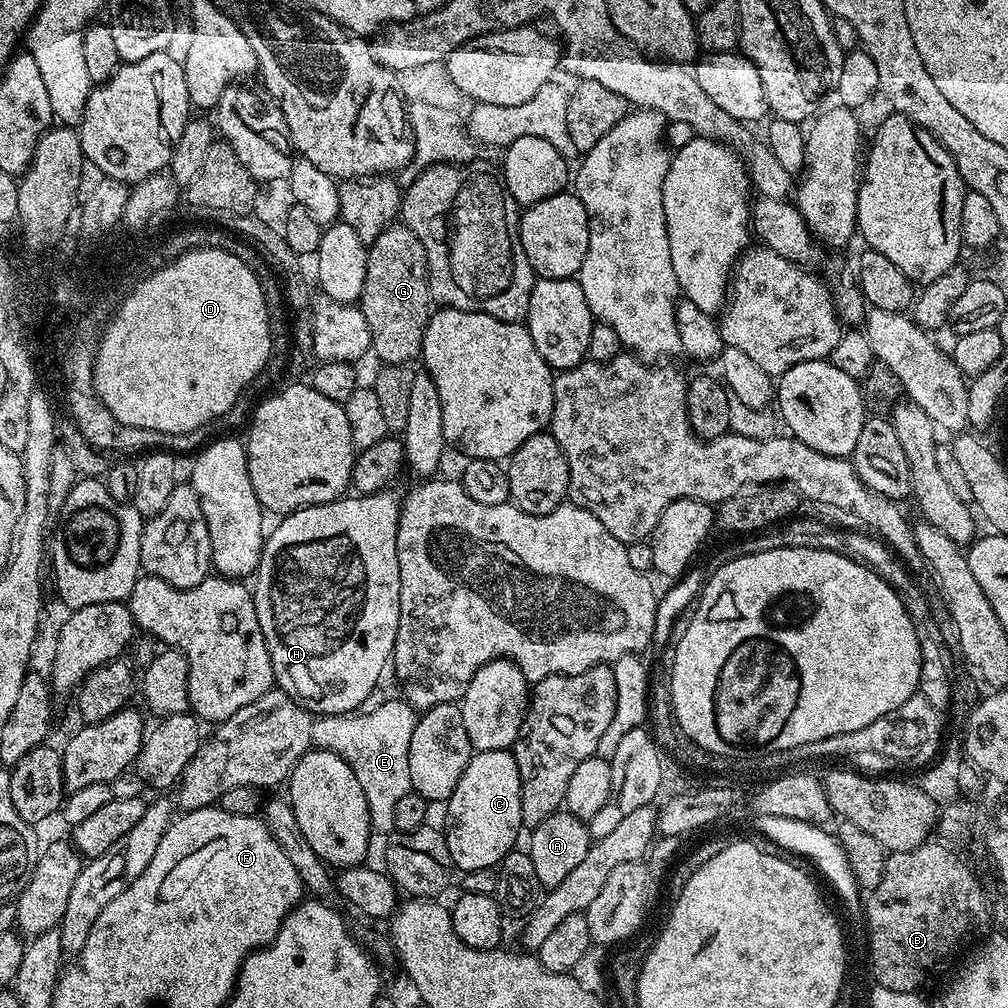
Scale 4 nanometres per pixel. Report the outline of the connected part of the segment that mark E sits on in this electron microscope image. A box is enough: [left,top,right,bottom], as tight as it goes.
[310,698,418,834]

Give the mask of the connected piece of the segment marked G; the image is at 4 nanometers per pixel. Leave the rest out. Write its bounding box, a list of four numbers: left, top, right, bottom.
[358,222,430,365]

